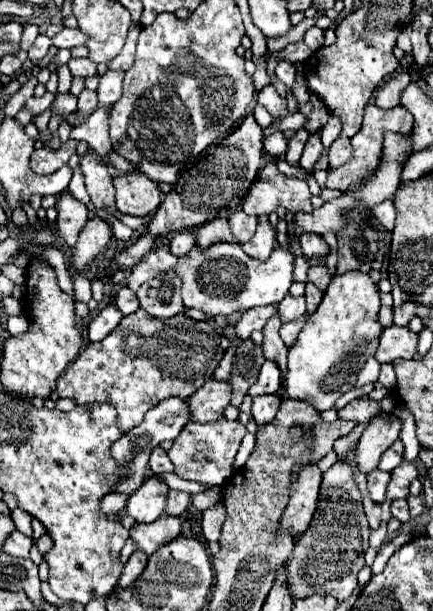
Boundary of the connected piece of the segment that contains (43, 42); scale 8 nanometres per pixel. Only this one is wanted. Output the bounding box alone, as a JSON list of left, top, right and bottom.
[28,35,52,61]

